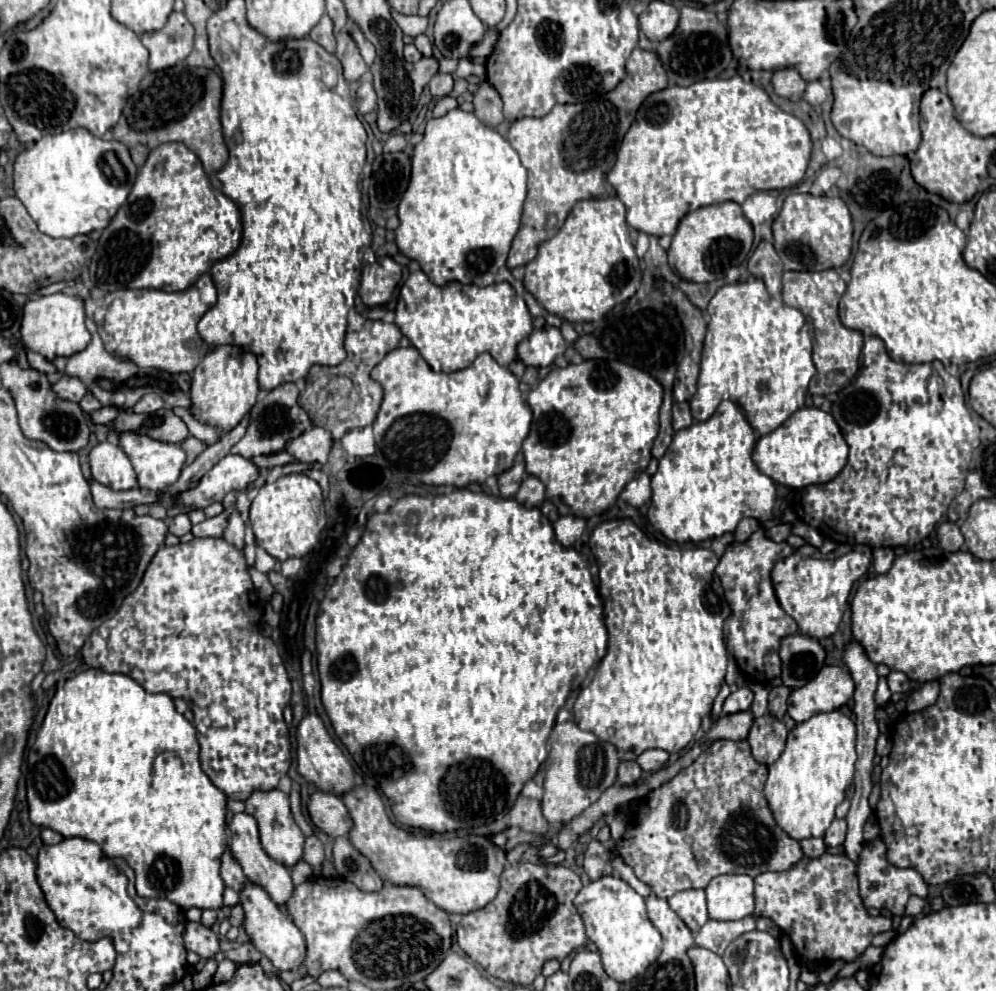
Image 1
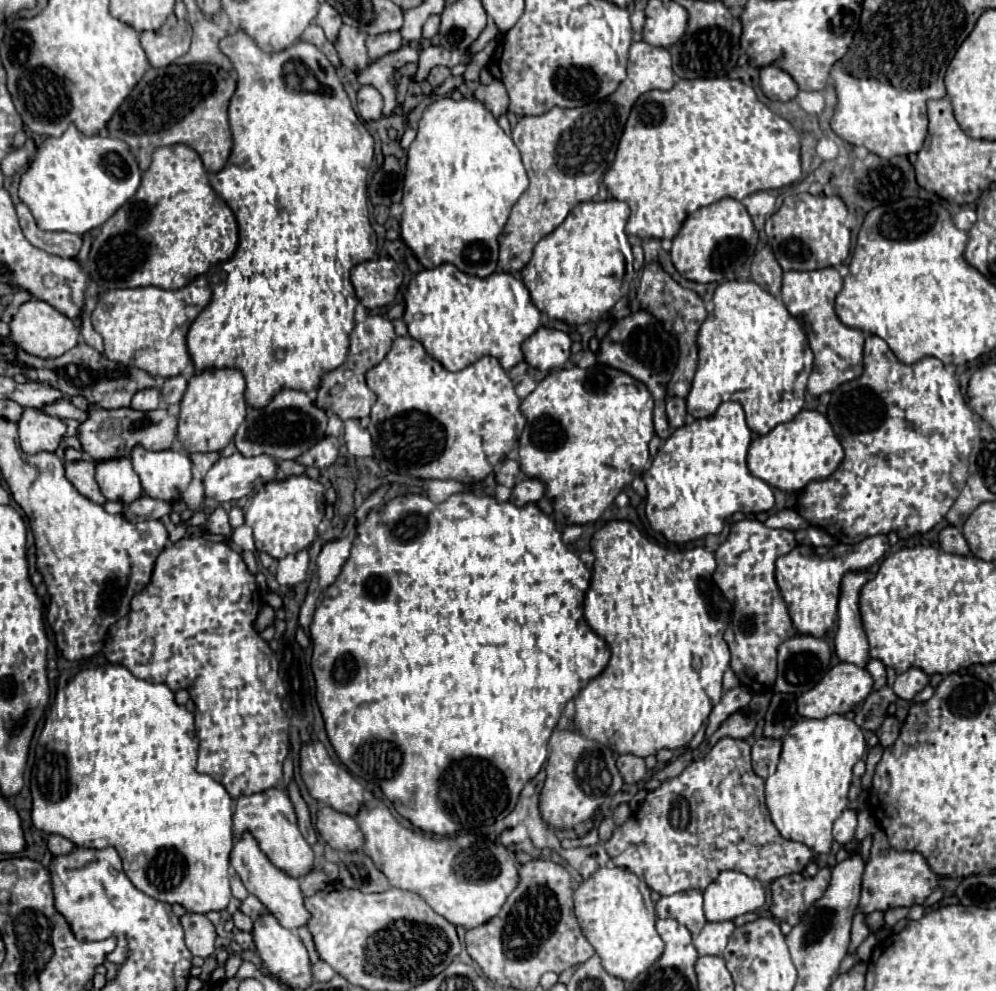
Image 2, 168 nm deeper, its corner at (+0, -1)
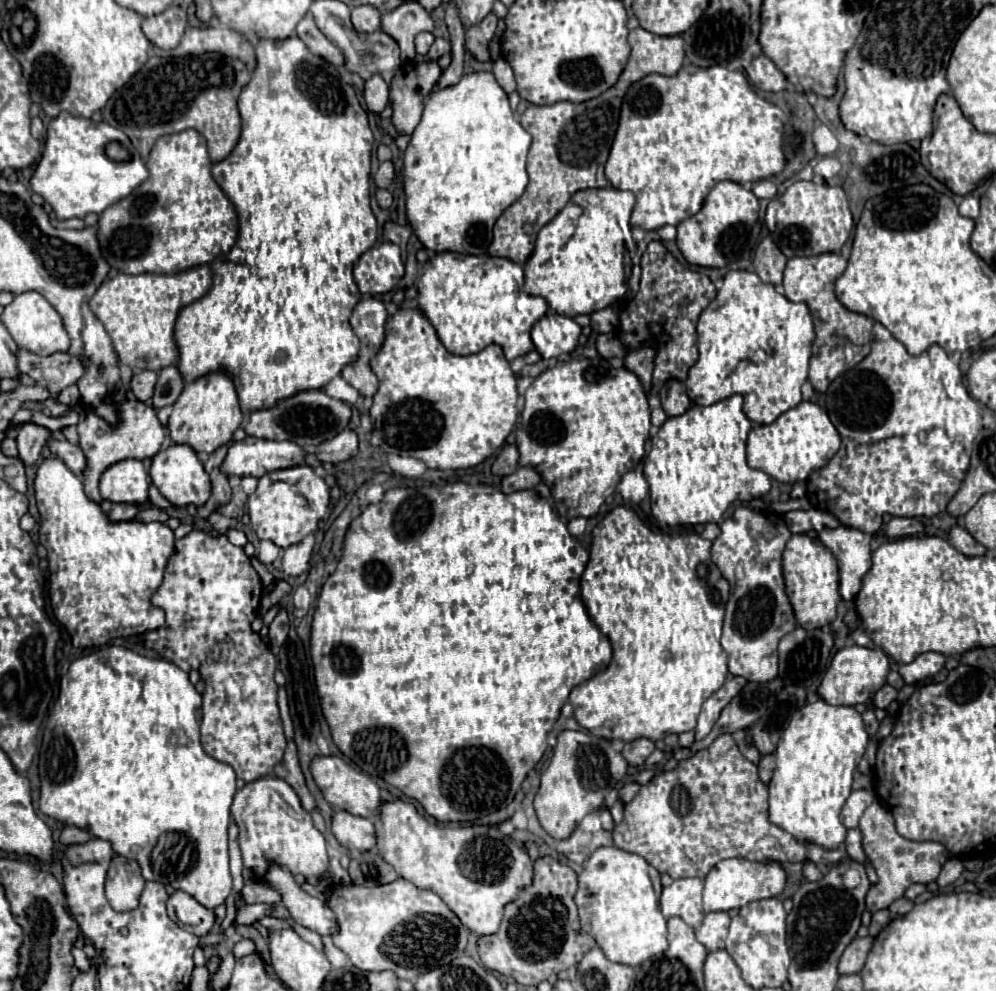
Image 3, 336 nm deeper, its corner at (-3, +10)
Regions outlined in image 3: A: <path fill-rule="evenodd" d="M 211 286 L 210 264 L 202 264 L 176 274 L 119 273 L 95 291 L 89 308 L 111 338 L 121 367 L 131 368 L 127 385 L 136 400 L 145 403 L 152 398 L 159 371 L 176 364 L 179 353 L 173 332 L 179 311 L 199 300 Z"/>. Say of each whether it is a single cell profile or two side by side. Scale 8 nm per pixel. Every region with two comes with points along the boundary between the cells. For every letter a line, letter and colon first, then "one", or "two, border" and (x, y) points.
A: two, border (158, 372), (153, 369), (141, 369), (138, 372), (131, 373)

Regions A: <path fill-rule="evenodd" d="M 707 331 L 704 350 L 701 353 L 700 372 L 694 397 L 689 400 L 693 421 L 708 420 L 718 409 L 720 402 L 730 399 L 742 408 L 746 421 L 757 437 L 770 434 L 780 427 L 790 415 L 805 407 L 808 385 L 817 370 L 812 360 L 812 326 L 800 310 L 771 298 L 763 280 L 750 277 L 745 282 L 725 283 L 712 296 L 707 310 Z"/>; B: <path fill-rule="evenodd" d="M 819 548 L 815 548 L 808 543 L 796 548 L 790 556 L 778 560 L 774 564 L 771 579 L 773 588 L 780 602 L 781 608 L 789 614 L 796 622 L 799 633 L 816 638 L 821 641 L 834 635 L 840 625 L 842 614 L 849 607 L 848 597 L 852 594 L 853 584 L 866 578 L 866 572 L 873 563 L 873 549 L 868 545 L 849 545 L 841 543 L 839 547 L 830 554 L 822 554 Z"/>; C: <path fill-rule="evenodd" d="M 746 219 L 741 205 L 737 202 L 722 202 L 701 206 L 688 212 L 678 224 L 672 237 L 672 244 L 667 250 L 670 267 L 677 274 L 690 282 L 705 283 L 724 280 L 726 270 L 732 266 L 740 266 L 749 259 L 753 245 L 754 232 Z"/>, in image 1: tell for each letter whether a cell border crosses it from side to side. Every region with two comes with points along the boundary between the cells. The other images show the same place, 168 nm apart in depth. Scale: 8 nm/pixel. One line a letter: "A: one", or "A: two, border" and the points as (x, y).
A: one
B: one
C: one

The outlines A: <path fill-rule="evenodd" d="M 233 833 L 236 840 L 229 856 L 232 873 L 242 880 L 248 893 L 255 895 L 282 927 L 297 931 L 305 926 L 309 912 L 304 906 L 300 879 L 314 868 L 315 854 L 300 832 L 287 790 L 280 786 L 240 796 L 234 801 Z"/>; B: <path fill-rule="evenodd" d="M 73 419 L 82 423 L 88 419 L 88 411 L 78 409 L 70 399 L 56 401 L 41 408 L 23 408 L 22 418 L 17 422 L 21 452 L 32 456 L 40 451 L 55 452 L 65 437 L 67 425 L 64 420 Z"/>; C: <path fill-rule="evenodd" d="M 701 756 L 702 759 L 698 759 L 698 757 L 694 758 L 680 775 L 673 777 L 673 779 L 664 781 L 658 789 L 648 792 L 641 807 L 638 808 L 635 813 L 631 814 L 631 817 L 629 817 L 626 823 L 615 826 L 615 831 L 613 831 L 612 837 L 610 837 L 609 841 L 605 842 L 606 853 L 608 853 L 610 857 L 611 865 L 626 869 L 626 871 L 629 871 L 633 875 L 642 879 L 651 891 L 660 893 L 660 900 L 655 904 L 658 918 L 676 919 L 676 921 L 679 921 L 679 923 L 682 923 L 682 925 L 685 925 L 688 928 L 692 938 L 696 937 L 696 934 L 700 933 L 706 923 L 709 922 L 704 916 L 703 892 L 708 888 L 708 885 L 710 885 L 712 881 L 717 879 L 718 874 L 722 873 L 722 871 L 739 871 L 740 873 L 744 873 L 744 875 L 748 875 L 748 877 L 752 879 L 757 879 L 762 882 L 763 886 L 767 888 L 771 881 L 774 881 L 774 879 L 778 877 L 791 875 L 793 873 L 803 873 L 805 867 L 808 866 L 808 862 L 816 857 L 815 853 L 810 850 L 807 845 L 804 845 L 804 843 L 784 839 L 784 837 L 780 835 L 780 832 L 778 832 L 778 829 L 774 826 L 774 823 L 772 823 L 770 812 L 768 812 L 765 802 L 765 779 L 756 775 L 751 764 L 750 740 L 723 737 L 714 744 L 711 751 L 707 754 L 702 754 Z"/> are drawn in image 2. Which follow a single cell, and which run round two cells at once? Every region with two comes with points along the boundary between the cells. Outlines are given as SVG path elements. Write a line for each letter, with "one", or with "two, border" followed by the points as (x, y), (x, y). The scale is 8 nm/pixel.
A: two, border (237, 838), (244, 830), (247, 830), (272, 863), (299, 879)
B: two, border (40, 408), (47, 413), (59, 416), (63, 420)
C: two, border (702, 892), (697, 889), (687, 888), (683, 891), (660, 896)

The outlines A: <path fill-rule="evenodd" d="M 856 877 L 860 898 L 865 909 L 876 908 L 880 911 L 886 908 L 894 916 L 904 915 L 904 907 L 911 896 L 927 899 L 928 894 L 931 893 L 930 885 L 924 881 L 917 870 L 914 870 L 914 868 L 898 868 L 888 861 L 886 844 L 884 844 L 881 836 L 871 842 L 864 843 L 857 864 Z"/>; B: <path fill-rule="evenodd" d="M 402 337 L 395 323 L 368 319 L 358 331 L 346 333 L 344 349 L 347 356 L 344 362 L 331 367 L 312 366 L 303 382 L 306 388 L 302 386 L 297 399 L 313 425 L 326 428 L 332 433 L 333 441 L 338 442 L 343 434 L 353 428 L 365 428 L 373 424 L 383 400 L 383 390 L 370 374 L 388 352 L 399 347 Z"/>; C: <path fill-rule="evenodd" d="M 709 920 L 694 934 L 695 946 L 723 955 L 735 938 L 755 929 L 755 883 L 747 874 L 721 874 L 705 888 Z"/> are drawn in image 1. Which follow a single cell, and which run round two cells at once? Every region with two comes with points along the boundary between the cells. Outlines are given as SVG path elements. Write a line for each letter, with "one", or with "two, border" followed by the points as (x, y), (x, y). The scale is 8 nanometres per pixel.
A: one
B: one
C: two, border (752, 915), (748, 914), (739, 919), (732, 920), (709, 919)

